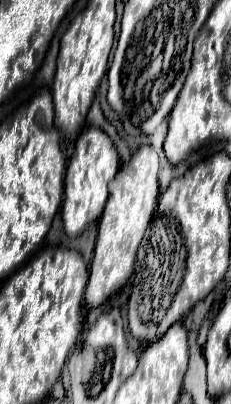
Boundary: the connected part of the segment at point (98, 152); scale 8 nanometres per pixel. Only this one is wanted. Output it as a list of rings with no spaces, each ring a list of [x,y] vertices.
[[[86,127],[76,139],[74,155],[68,163],[66,179],[64,179],[64,203],[62,203],[62,221],[64,231],[70,237],[80,235],[90,223],[96,223],[104,211],[104,203],[108,197],[108,183],[120,169],[120,157],[110,137],[96,127]]]

